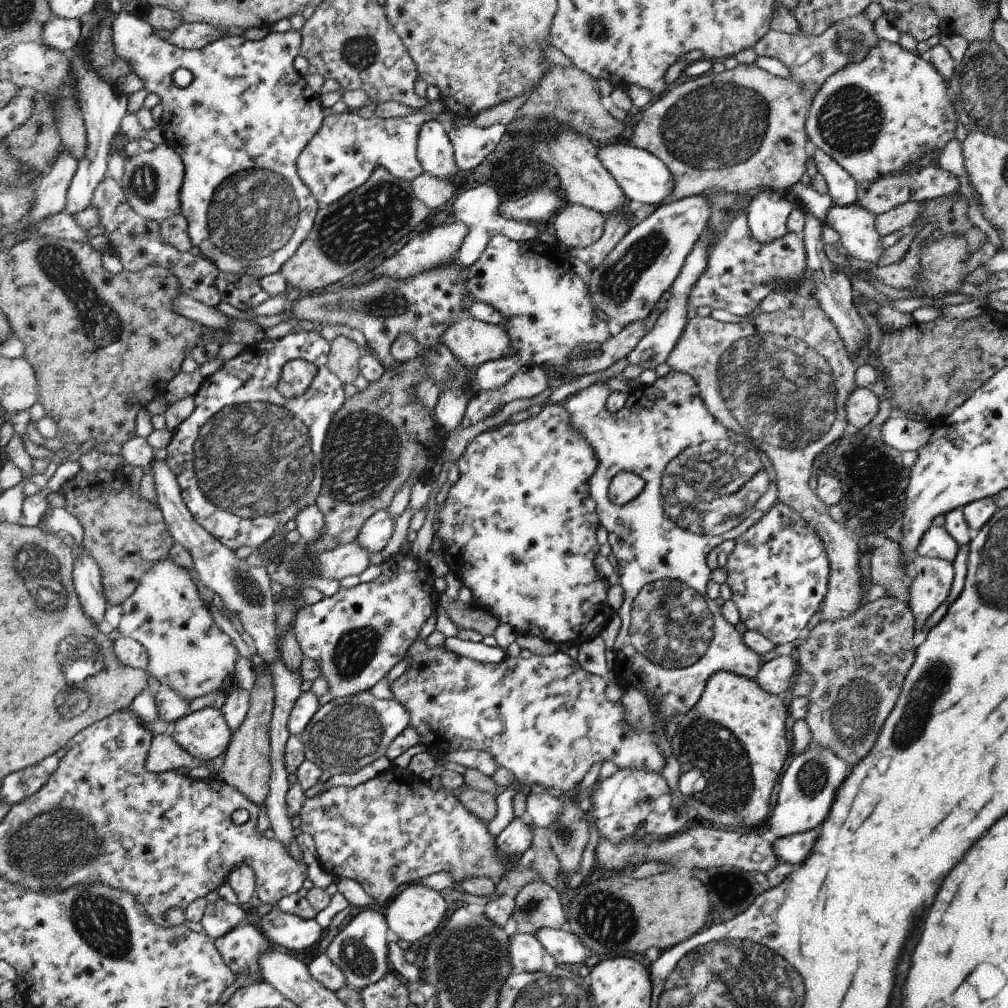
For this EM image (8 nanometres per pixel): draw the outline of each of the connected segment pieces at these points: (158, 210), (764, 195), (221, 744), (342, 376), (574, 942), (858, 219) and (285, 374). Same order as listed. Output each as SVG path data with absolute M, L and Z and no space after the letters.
M165 142L157 145L153 150L140 150L136 155L127 157L124 175L118 182L123 186L128 202L140 215L145 219L161 223L171 216L180 214L179 194L182 192L185 176L186 167L183 159Z
M761 189L751 195L746 209L747 225L758 242L772 242L789 231L787 218L793 208L788 194Z
M214 707L184 715L171 727L171 741L201 761L211 761L224 754L233 740L223 711Z
M338 335L331 345L330 360L327 365L332 374L335 374L340 382L346 385L352 385L359 375L360 351L362 348L355 341Z
M544 927L536 931L535 937L558 965L580 966L590 956L590 950L582 946L579 937L566 928Z
M857 202L843 207L833 204L827 210L825 222L840 235L838 246L844 253L874 267L885 251L874 224L875 217Z
M306 359L288 361L280 373L278 389L284 398L302 397L316 376L317 368L314 363Z

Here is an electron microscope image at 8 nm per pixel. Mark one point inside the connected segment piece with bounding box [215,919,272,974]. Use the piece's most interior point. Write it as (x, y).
(241, 946)

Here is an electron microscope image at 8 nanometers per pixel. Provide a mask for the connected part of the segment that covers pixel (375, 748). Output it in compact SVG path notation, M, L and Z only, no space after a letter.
M372 690L348 698L336 697L320 705L300 734L305 760L316 763L328 777L356 772L384 756L390 743L410 724L409 710L394 698L379 698Z

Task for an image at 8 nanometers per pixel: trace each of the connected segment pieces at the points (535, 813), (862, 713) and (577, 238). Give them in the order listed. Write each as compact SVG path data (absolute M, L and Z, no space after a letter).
M548 790L528 791L526 802L528 821L532 825L542 828L547 828L549 824L552 824L563 807L557 793Z
M888 595L878 598L873 602L865 602L860 613L852 614L848 618L840 619L839 621L822 621L817 624L808 638L804 640L803 644L796 648L794 652L800 671L809 672L813 676L815 682L812 692L807 696L809 698L809 709L805 718L813 736L813 745L821 746L823 749L830 748L836 756L845 760L849 767L857 765L870 750L872 750L884 721L888 718L888 715L892 712L892 709L896 704L904 679L915 660L916 647L912 642L912 637L915 633L915 620L908 604L898 601L896 598Z
M570 204L554 219L555 239L568 249L594 245L603 236L606 217L592 207Z

